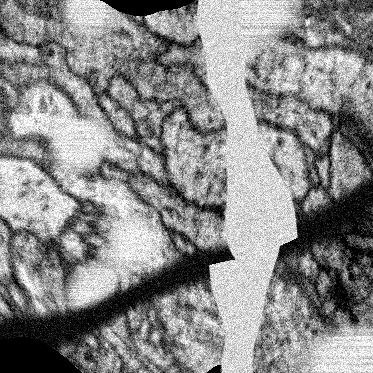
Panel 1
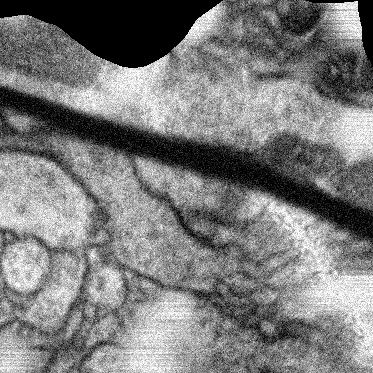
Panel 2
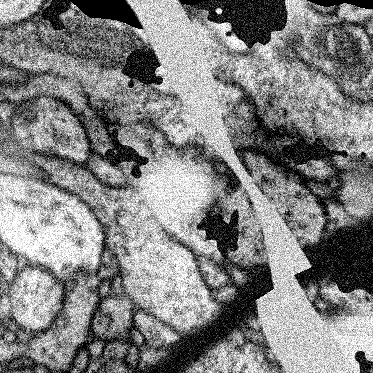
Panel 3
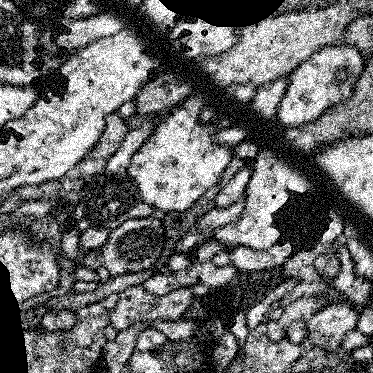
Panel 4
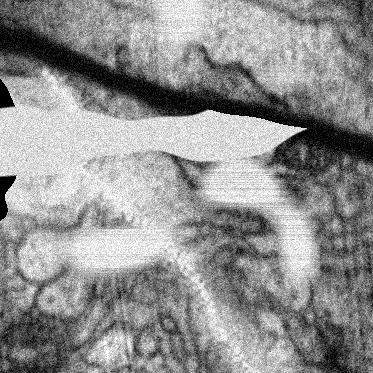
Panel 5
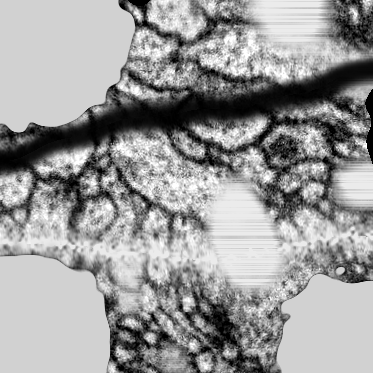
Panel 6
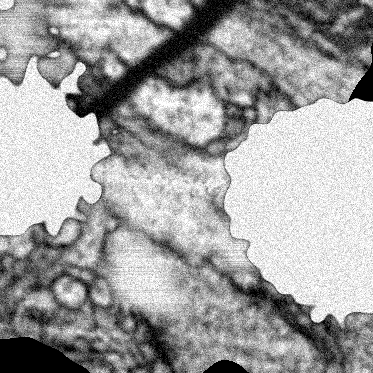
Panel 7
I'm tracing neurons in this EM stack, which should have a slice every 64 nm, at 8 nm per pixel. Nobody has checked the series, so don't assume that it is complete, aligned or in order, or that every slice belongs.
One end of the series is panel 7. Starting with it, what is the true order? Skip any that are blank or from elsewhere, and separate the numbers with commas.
7, 6, 1, 2, 3, 5, 4

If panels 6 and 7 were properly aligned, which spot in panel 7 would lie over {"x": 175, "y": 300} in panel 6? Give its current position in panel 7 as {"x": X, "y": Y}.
{"x": 114, "y": 319}

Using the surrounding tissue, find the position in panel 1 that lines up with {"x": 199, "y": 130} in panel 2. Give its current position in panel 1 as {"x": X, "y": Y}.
{"x": 264, "y": 75}

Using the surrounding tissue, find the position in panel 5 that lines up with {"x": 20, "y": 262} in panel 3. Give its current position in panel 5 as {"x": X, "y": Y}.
{"x": 24, "y": 220}

